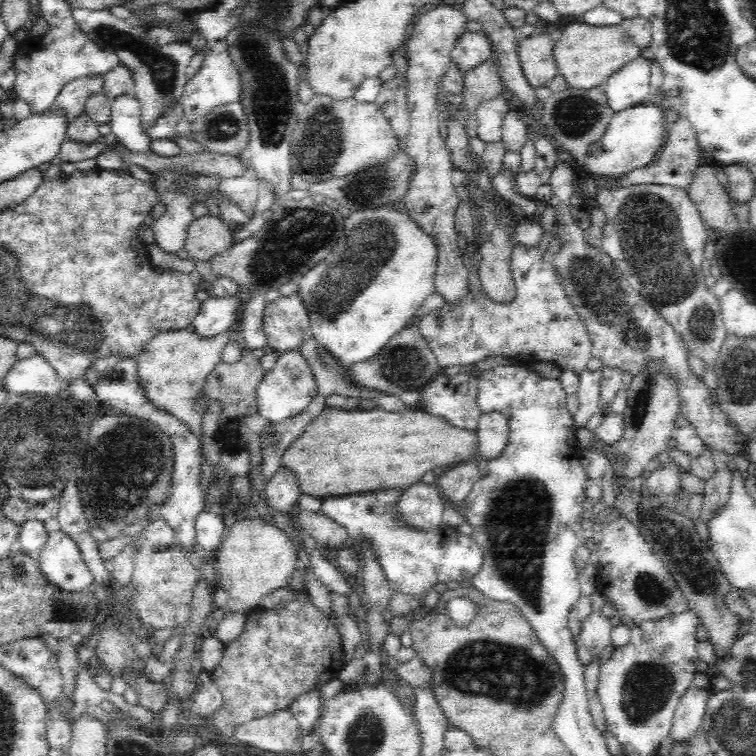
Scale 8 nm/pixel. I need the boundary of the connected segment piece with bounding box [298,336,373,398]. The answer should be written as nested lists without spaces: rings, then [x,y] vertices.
[[[313,336],[304,339],[298,349],[311,364],[310,367],[316,375],[318,392],[324,398],[332,394],[373,397],[373,394],[365,390],[357,390],[347,383],[347,380],[345,380],[347,369],[338,366],[337,362],[325,352]]]

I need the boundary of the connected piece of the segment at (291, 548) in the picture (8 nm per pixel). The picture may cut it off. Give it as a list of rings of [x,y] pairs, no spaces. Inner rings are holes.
[[[257,517],[237,521],[227,531],[227,536],[221,542],[215,556],[218,563],[216,566],[216,578],[219,579],[218,588],[222,588],[228,594],[227,603],[221,609],[214,608],[209,619],[219,624],[235,612],[258,609],[262,598],[266,598],[266,594],[289,588],[294,572],[296,572],[296,558],[298,558],[297,548],[288,536],[274,524],[271,525]]]

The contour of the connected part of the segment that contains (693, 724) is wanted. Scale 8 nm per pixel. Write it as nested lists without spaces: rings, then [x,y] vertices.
[[[692,685],[680,697],[670,734],[675,742],[688,741],[697,730],[702,729],[711,694],[712,690],[709,687],[698,688]]]

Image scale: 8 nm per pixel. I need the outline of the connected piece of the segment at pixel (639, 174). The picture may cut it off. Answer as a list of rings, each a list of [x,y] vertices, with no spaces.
[[[679,115],[674,122],[666,123],[667,139],[663,149],[659,152],[658,158],[652,167],[643,170],[636,170],[628,174],[625,178],[618,179],[616,184],[619,187],[638,186],[640,184],[658,184],[670,185],[672,187],[684,188],[687,186],[690,178],[692,178],[692,170],[696,168],[698,159],[702,154],[696,132],[688,117]]]

